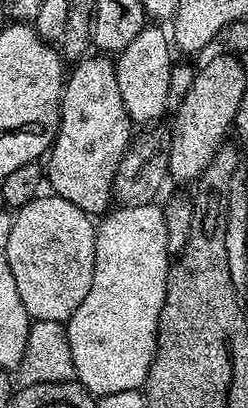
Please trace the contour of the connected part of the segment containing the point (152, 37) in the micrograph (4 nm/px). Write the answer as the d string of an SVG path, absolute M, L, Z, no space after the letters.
M147 24L124 48L116 58L114 67L116 68L116 84L120 84L120 100L124 100L124 108L128 112L131 123L154 122L162 113L167 113L166 101L168 100L169 76L172 67L170 60L170 50L172 42L161 30L161 25Z

